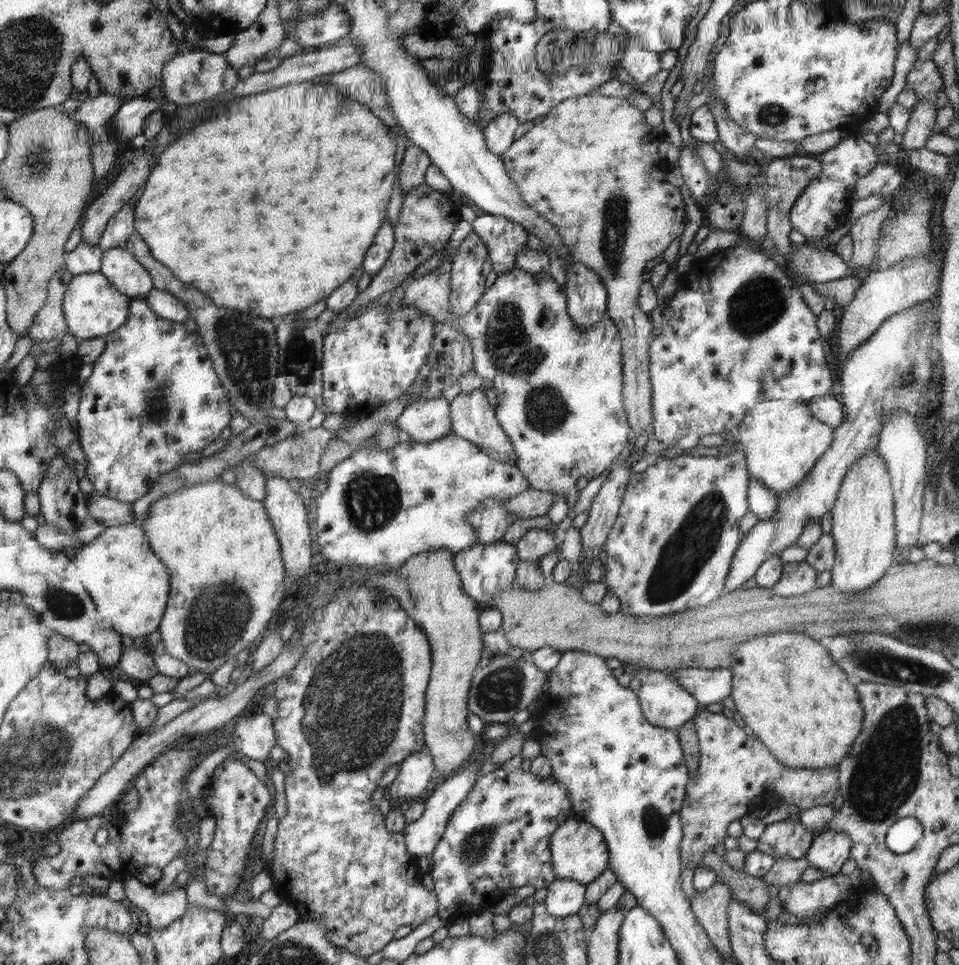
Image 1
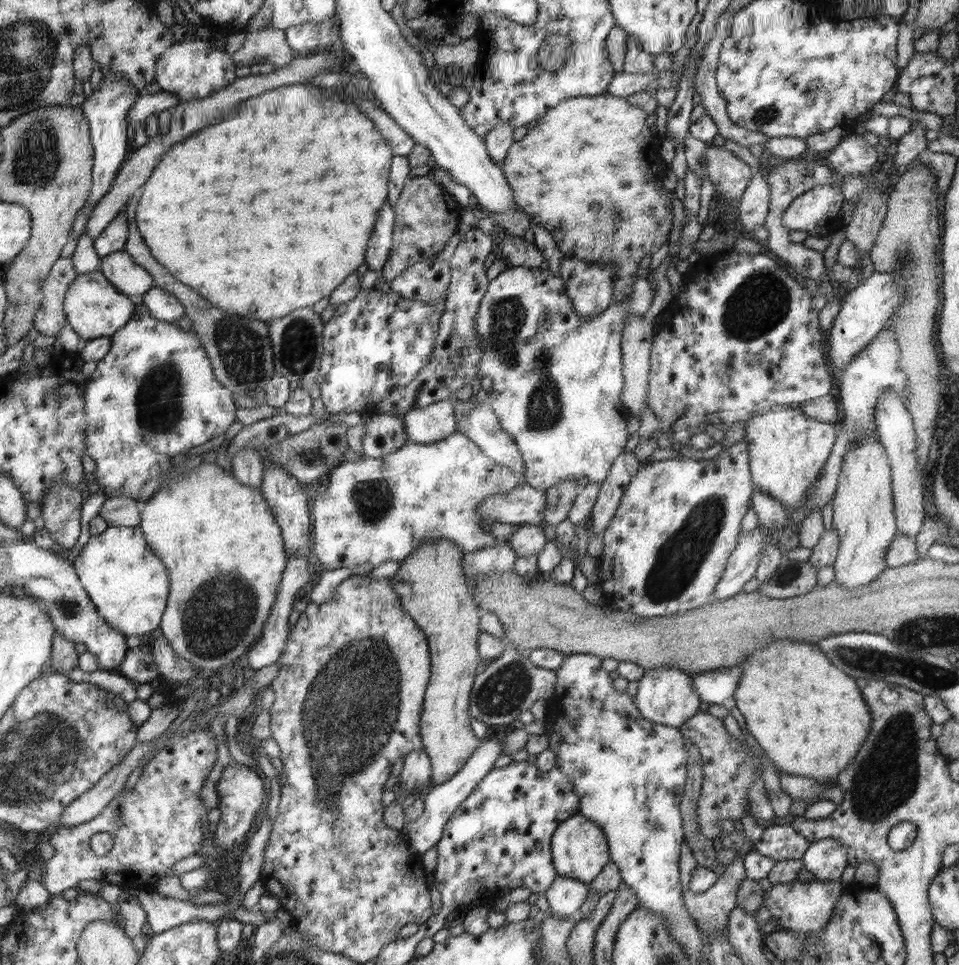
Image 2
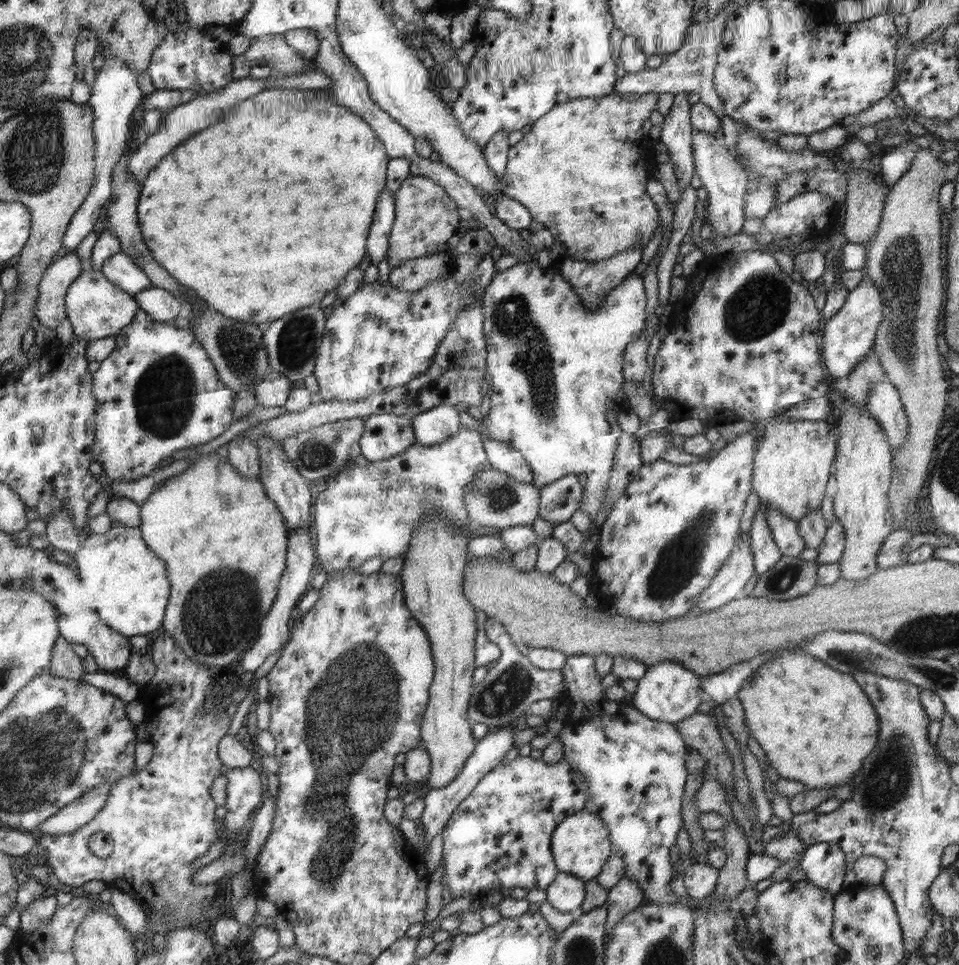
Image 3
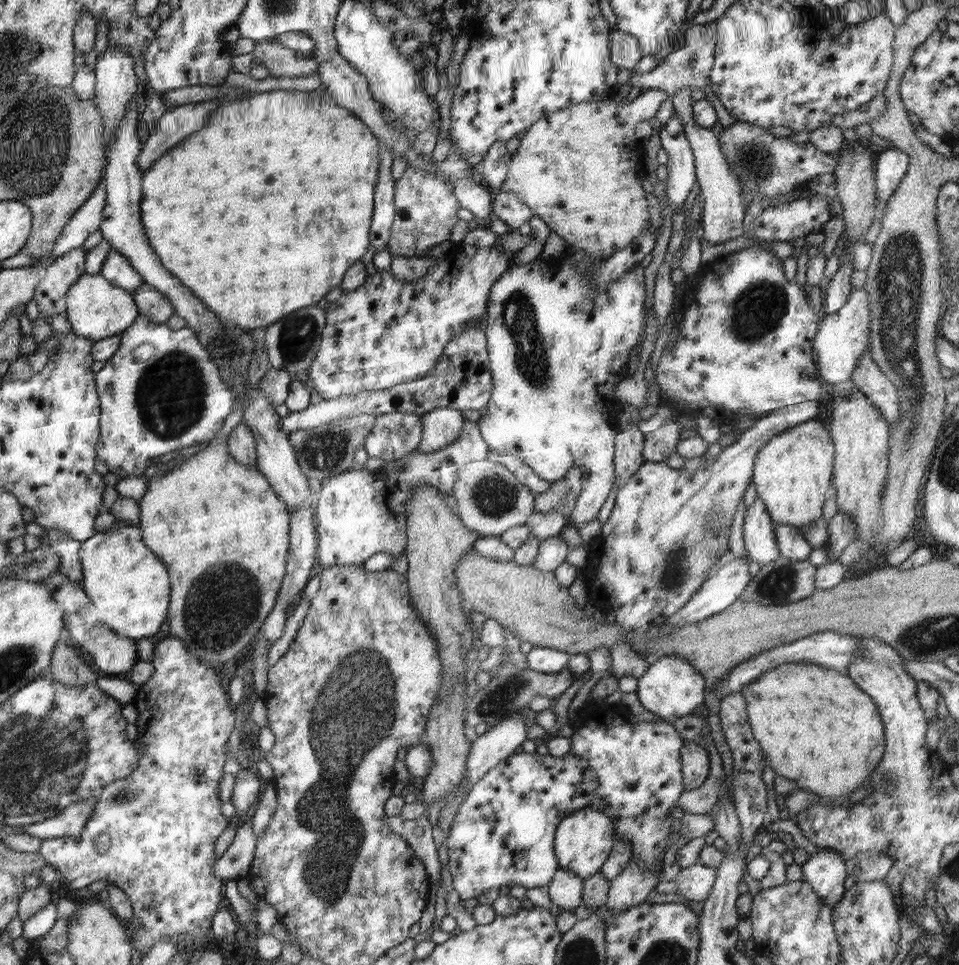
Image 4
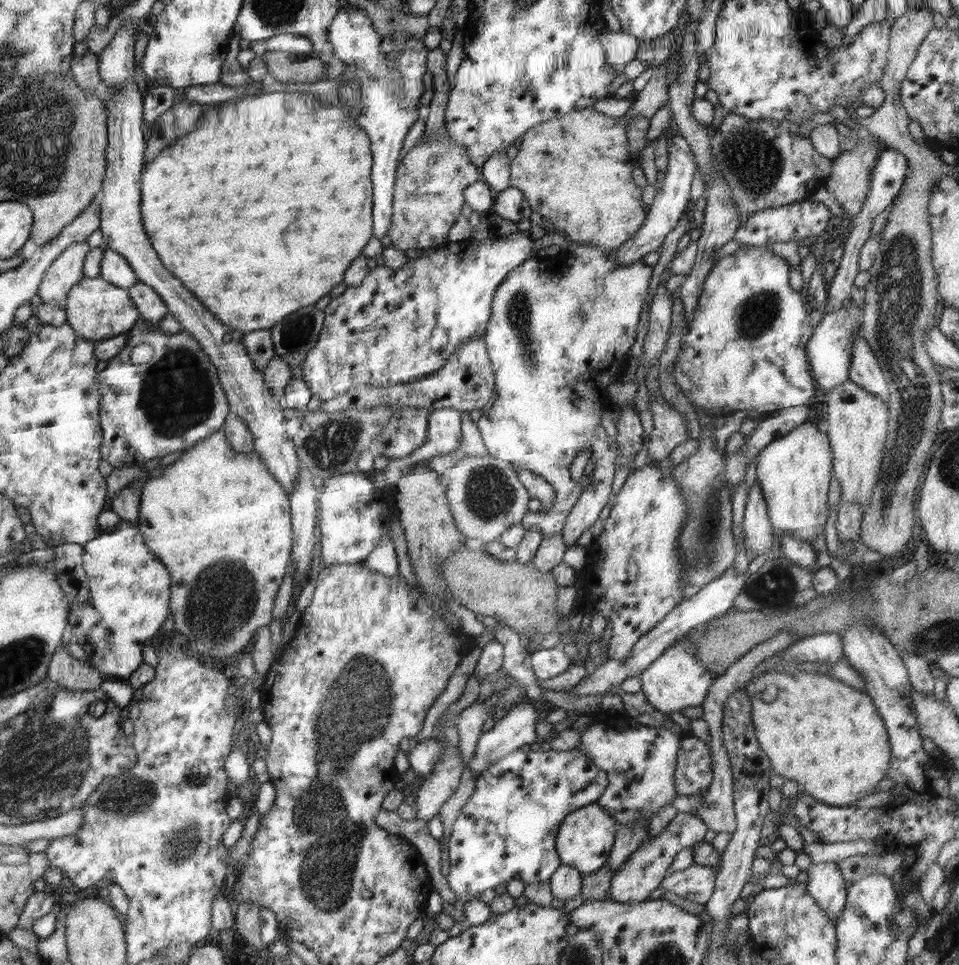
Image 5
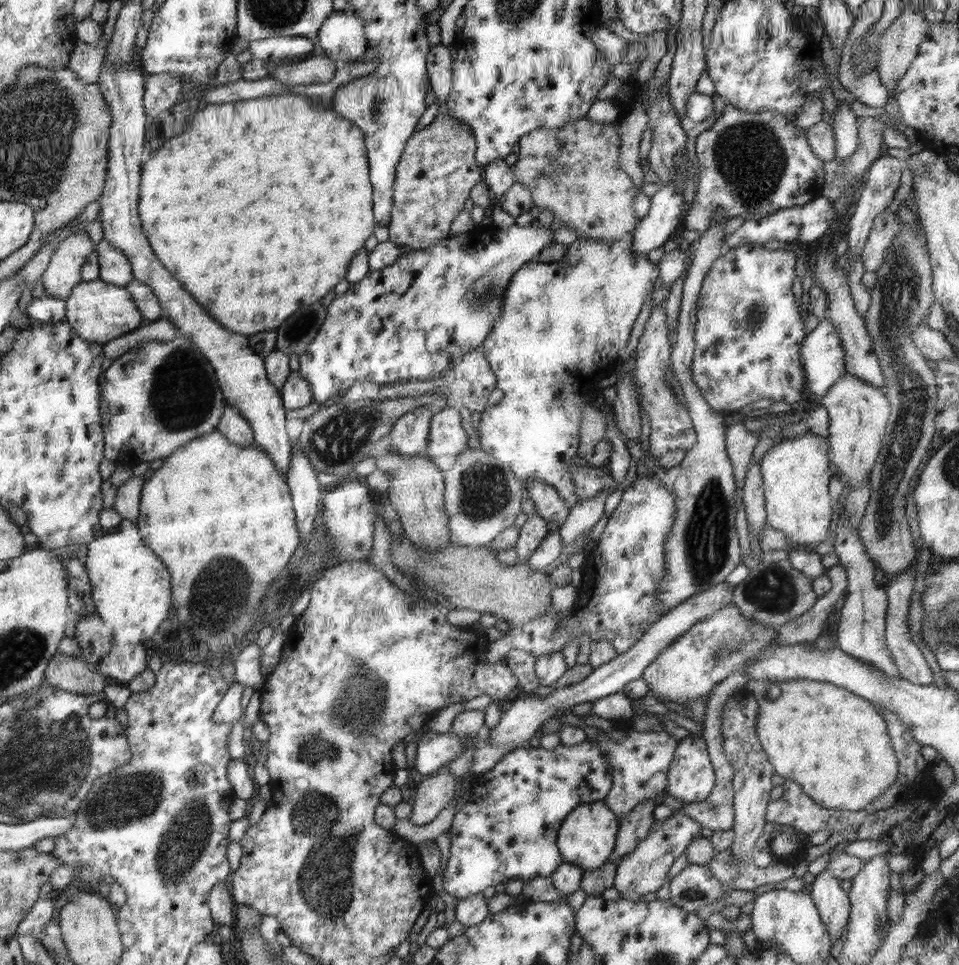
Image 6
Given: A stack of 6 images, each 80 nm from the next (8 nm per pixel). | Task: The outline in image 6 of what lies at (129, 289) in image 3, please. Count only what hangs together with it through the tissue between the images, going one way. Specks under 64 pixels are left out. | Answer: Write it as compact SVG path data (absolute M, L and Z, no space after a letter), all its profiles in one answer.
M102 239L95 245L99 256L99 279L108 284L126 287L134 278L134 270L123 252L116 249L107 240Z

